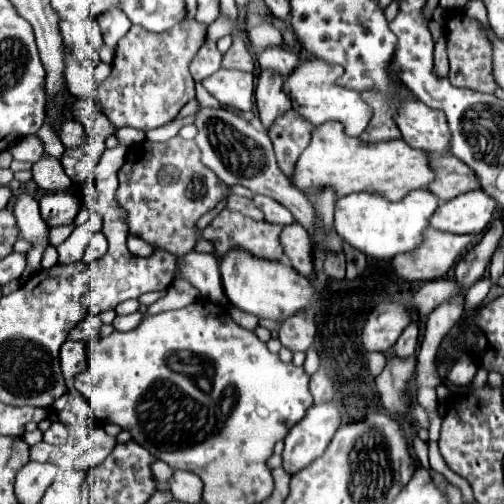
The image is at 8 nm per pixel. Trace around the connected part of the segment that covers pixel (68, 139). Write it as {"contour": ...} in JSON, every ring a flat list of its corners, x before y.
{"contour":[[64,120,62,124,62,144,64,148,78,148,78,146,84,146,86,144,86,138,84,138,84,126,80,126,80,122,76,120]]}

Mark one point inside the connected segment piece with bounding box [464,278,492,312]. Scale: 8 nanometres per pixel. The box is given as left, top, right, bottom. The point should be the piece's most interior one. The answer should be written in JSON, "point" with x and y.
{"point":[475,296]}

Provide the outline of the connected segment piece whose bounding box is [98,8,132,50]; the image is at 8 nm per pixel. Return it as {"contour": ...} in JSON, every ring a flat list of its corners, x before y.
{"contour":[[116,8,108,10,106,14,102,14,102,16,98,18,98,22,100,22,100,28,102,28,104,44,106,44,108,48,112,48,112,50,116,50,120,38,124,38,124,34,128,34,128,30,130,30,130,26,132,26,132,24,128,22,128,18,126,18,120,10,116,10]]}

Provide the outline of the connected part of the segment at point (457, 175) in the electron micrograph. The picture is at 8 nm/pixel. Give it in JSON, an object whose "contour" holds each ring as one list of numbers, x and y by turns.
{"contour":[[436,154,430,158,430,164,436,170,436,180,428,186,428,190,434,192,440,202,448,202,468,190,480,188,476,174,472,174,472,170,452,154]]}

